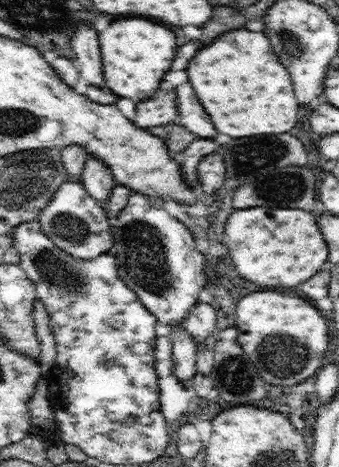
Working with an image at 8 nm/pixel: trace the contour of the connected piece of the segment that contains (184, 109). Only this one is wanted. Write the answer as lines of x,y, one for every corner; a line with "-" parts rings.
185,81
181,87
177,87
177,113
181,126
185,125
187,129
196,137
203,139
215,139
217,131
205,113
203,105
199,103
195,91
191,89
191,83

